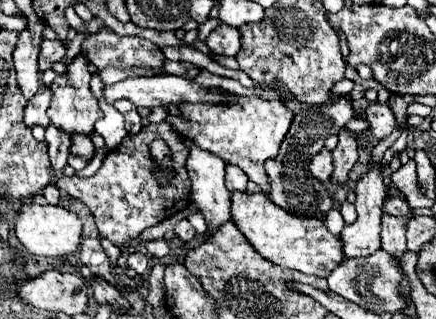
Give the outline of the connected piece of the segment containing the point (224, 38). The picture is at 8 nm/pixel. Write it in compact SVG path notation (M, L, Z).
M219 24L209 36L207 36L207 46L215 54L225 54L225 56L235 56L241 50L241 32L235 26L229 24Z

